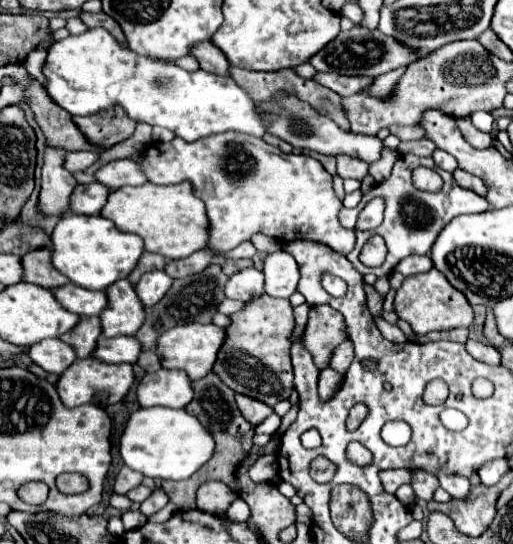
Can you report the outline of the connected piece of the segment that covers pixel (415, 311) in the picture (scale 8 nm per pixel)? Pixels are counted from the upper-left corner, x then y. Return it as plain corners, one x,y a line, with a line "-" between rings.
436,268
424,274
408,276
402,282
394,298
394,312
398,314
398,318
410,322
416,334
428,334
432,330
452,330
460,326
468,328
474,320
472,306
468,306
466,296
460,294
460,290
456,290

